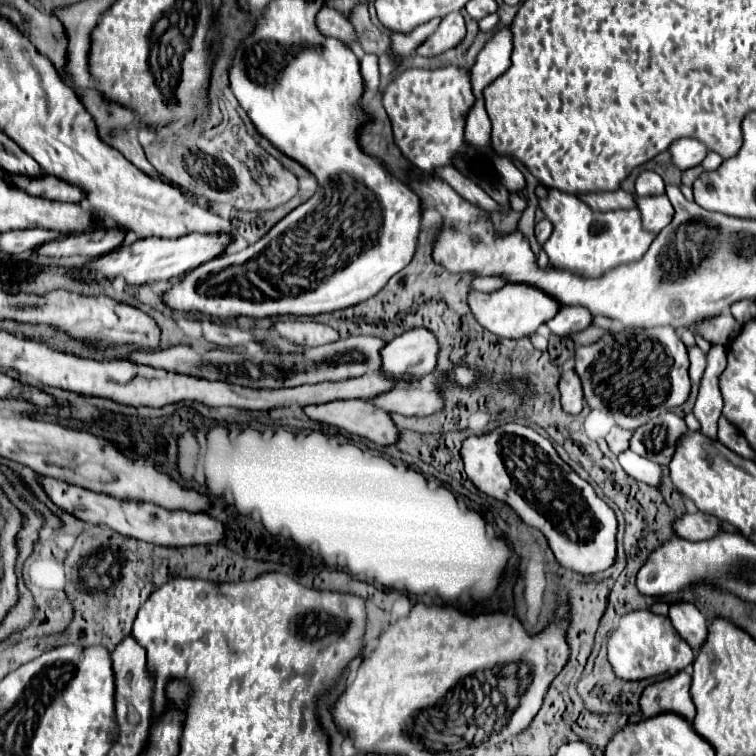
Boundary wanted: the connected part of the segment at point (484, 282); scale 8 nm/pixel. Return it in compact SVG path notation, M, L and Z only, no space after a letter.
M475 278L471 282L471 288L473 290L479 290L479 292L495 292L501 286L503 286L503 282L501 280L495 280L495 278Z

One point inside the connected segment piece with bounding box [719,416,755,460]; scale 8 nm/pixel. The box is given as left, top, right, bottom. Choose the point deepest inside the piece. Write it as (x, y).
(729, 436)

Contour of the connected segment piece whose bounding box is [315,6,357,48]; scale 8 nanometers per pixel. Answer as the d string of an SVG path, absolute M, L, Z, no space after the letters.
M323 6L315 18L315 24L317 24L317 30L325 36L331 36L331 38L337 38L341 40L343 44L347 44L349 48L353 46L355 38L357 38L357 32L353 28L353 24L347 20L345 14L341 14L337 8L331 8L331 6Z

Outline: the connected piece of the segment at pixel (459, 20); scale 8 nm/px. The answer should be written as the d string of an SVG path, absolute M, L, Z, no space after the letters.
M459 12L447 14L439 28L415 50L419 56L439 56L449 48L455 48L465 36L465 20Z

